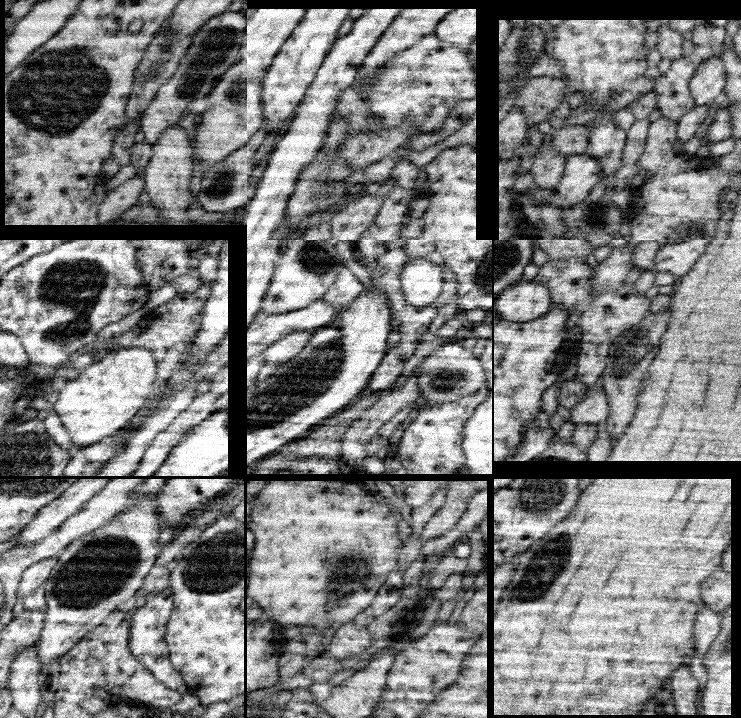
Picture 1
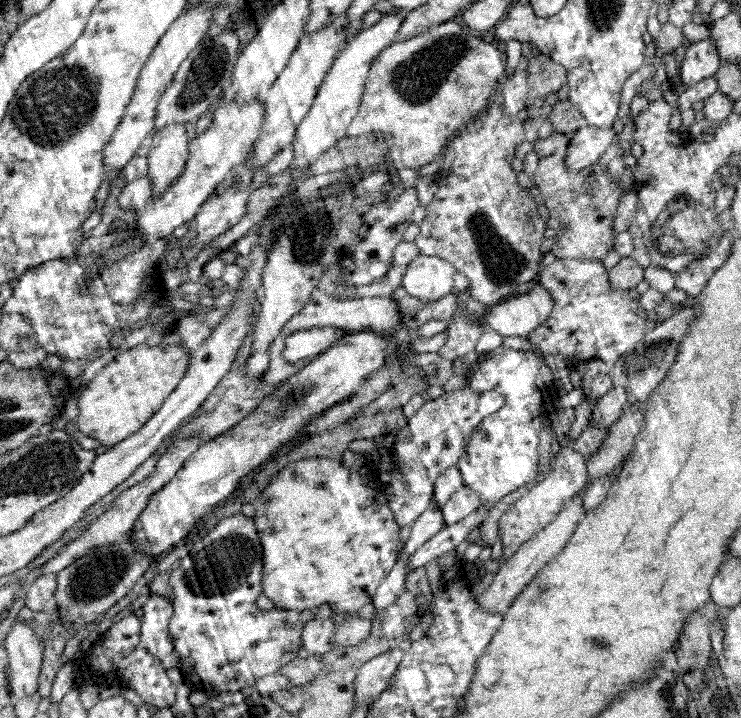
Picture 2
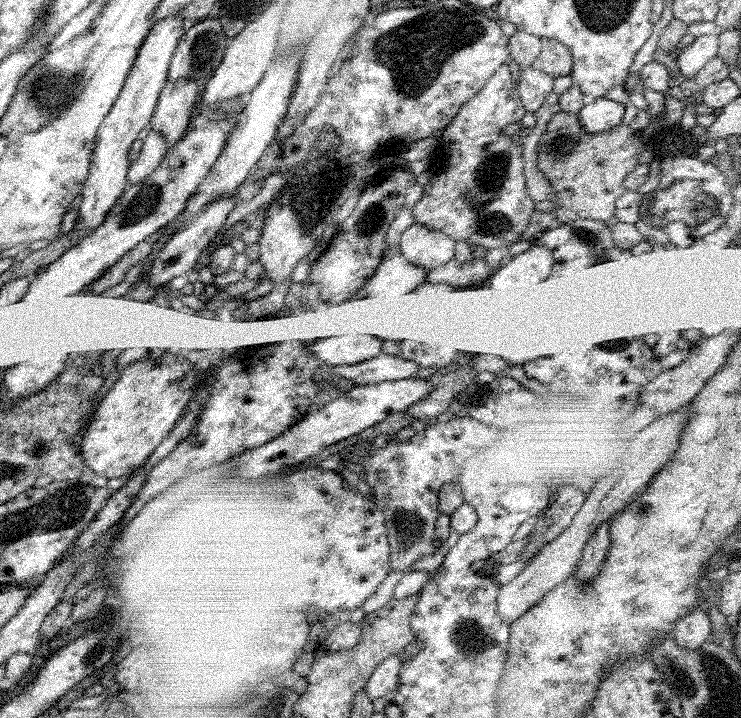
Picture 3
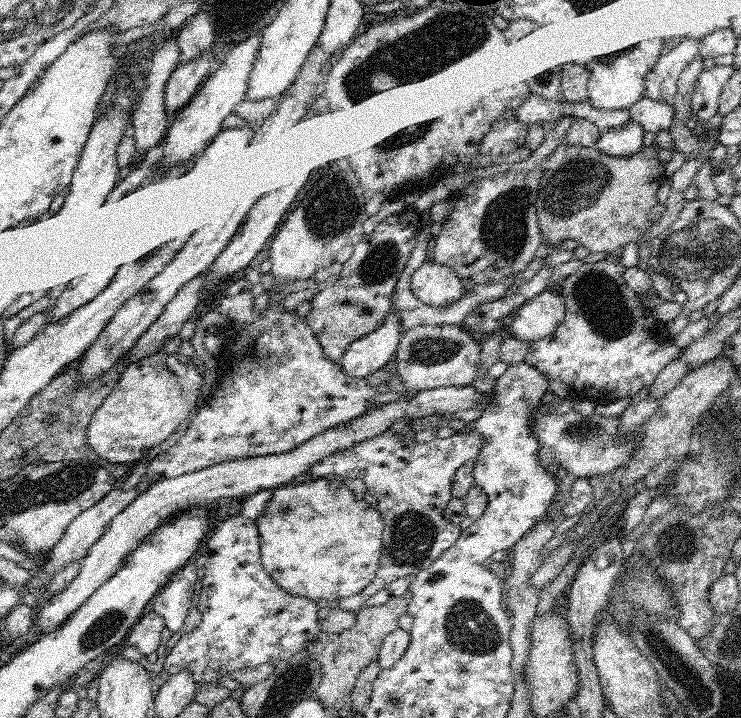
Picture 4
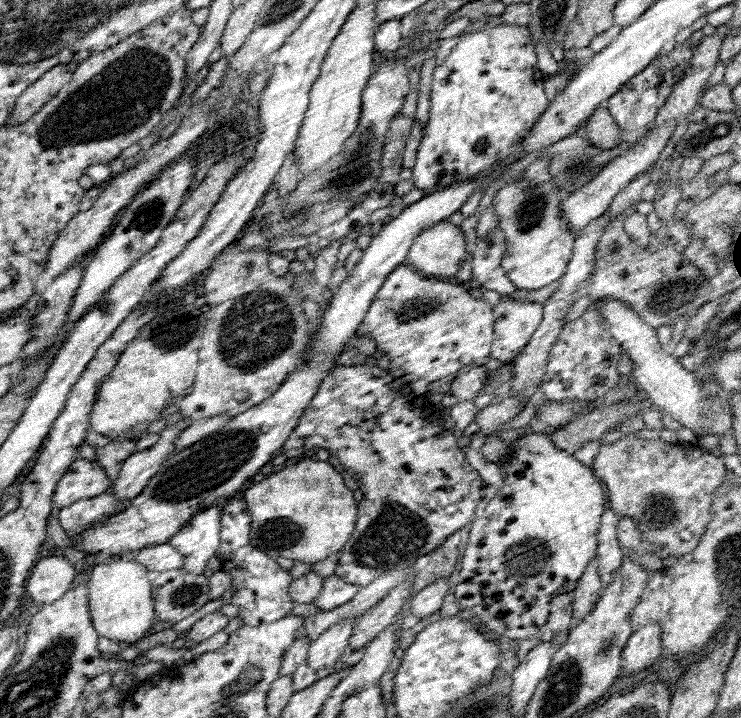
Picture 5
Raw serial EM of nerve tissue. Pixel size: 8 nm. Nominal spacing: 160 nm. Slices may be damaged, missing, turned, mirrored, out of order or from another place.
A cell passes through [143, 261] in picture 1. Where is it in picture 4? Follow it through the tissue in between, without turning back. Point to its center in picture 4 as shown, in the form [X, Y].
[187, 79]

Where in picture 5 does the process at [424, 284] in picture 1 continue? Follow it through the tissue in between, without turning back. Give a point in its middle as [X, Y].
[440, 251]

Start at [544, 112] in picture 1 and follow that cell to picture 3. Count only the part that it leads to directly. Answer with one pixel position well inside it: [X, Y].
[557, 60]

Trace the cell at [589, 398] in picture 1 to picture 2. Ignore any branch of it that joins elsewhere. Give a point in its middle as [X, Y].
[609, 409]

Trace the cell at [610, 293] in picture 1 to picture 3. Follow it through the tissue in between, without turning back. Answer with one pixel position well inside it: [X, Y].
[600, 367]

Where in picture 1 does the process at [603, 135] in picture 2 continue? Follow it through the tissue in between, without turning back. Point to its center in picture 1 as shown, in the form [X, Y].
[582, 172]

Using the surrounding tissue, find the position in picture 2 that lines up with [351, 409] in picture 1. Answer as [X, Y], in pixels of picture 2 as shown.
[353, 414]

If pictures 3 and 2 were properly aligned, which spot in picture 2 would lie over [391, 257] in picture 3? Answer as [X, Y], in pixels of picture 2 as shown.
[393, 277]

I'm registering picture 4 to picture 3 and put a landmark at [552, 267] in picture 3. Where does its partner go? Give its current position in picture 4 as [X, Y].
[563, 321]

